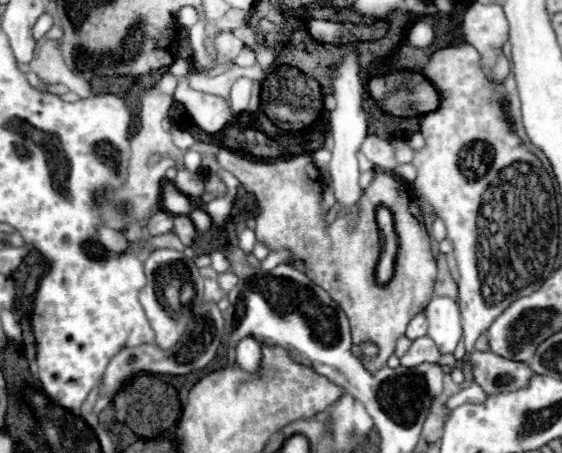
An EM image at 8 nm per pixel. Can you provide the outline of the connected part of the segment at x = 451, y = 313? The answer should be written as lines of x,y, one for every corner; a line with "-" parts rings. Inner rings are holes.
434,296
424,310
428,318
428,336
436,342
442,354
454,352
462,338
462,324
458,304
452,298

